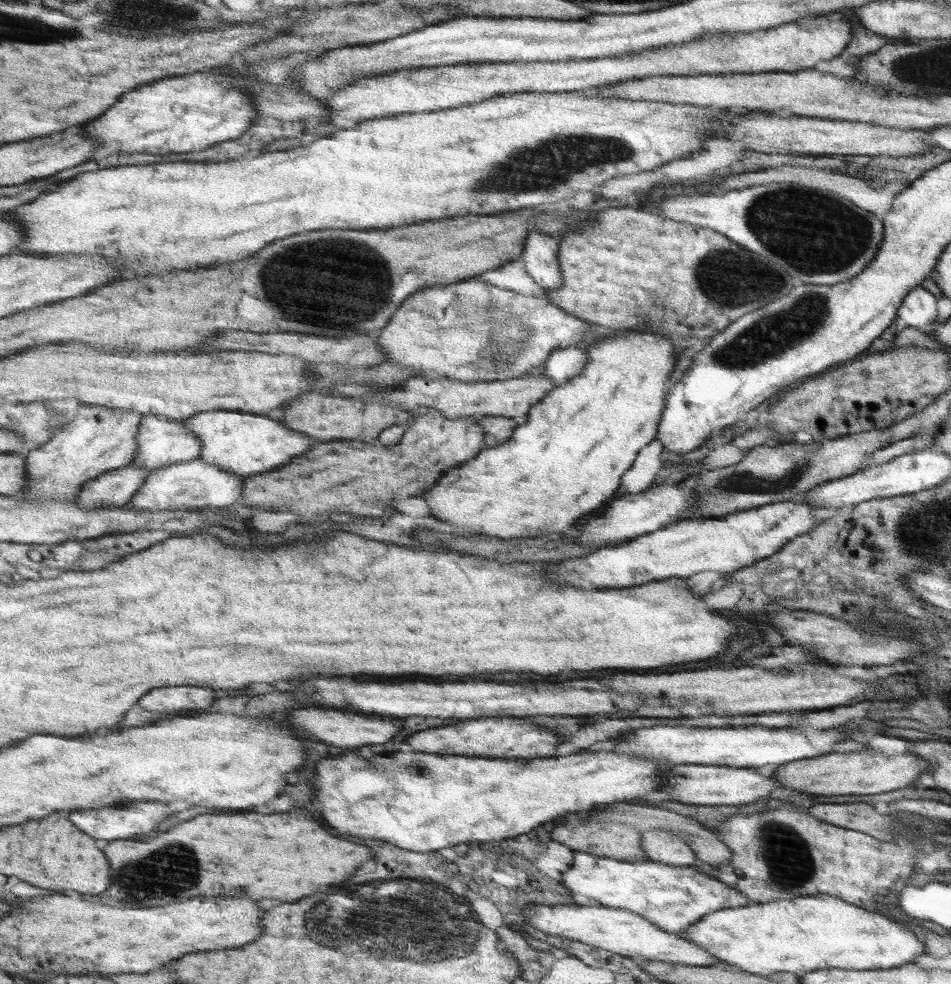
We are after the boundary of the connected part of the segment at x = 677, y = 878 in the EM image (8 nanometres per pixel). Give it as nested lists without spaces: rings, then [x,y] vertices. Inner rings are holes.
[[[575,851],[572,866],[561,874],[561,883],[571,894],[584,895],[596,899],[601,906],[608,908],[624,908],[631,912],[636,912],[640,916],[647,918],[659,928],[668,932],[680,933],[696,925],[701,919],[711,915],[712,912],[728,908],[742,908],[750,904],[749,898],[739,892],[733,886],[728,886],[709,876],[708,873],[700,871],[695,865],[670,865],[662,861],[627,861],[616,860],[612,857],[599,857],[587,852]]]

